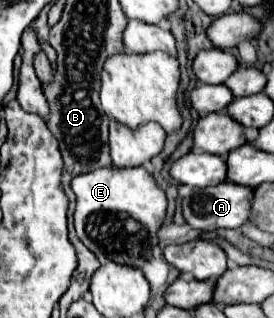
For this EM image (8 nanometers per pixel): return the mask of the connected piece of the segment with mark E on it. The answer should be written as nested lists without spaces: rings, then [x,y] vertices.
[[[98,168],[96,172],[74,176],[72,190],[78,198],[74,228],[86,248],[92,252],[100,250],[108,260],[132,268],[142,268],[152,258],[152,248],[158,244],[158,230],[166,218],[168,200],[166,192],[146,168]]]

